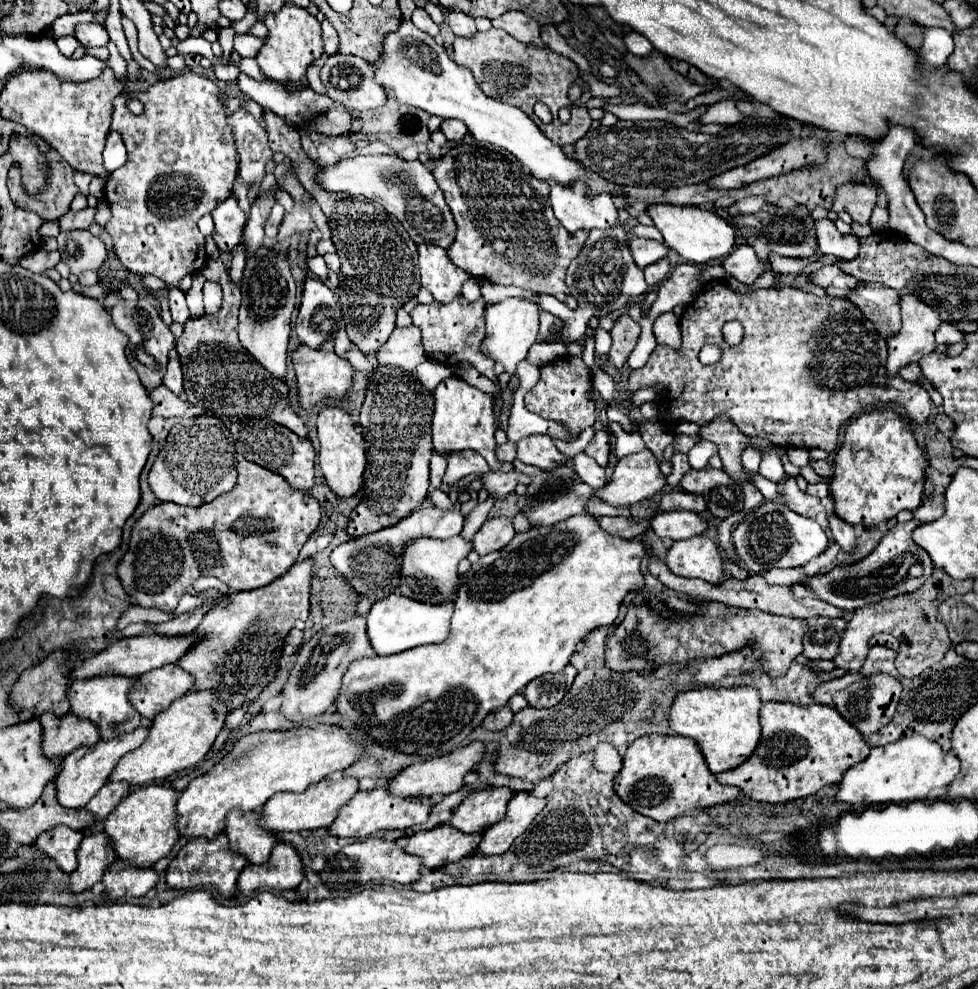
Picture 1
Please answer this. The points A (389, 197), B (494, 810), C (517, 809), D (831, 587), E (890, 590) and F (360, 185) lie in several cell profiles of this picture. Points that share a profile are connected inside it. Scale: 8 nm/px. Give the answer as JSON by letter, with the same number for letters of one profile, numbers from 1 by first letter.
{"A":1,"B":2,"C":3,"D":4,"E":4,"F":1}

